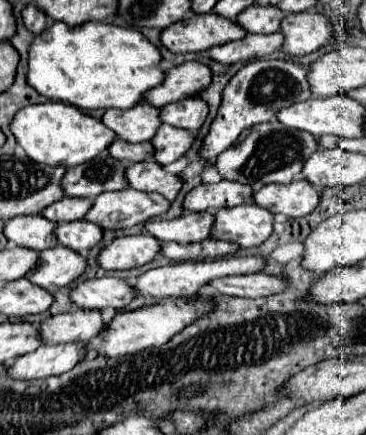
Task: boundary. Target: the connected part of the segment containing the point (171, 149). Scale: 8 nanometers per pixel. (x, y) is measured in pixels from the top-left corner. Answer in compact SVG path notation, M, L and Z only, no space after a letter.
M160 125L156 135L150 139L154 147L154 159L160 165L168 165L180 159L192 145L194 135L184 129L176 129L172 125Z

